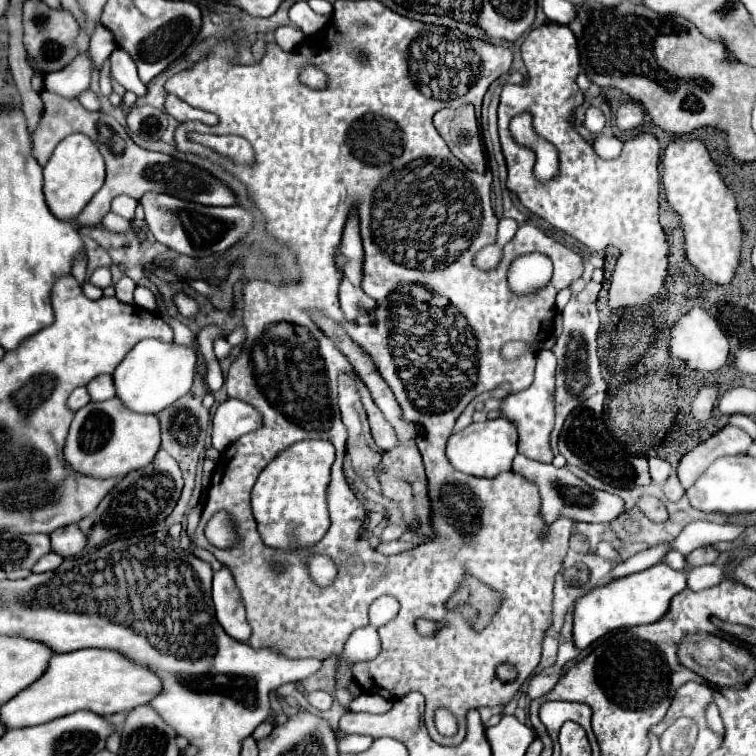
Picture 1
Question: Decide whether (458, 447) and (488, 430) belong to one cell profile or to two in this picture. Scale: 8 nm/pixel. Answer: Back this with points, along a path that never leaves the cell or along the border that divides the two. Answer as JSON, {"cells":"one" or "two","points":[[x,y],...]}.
{"cells":"one","points":[[474,438]]}

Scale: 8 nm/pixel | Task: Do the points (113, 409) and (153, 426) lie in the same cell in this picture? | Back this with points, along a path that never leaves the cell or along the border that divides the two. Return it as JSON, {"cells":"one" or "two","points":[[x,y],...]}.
{"cells":"one","points":[[126,431]]}

